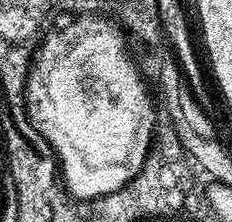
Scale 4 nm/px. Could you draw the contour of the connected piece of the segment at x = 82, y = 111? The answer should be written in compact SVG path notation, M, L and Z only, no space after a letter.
M87 19L70 29L62 26L48 34L41 39L29 65L24 85L27 116L56 155L71 195L78 200L97 200L119 190L144 164L156 129L154 102L146 91L147 79L136 72L135 64L130 66L123 53L122 39L109 23Z

